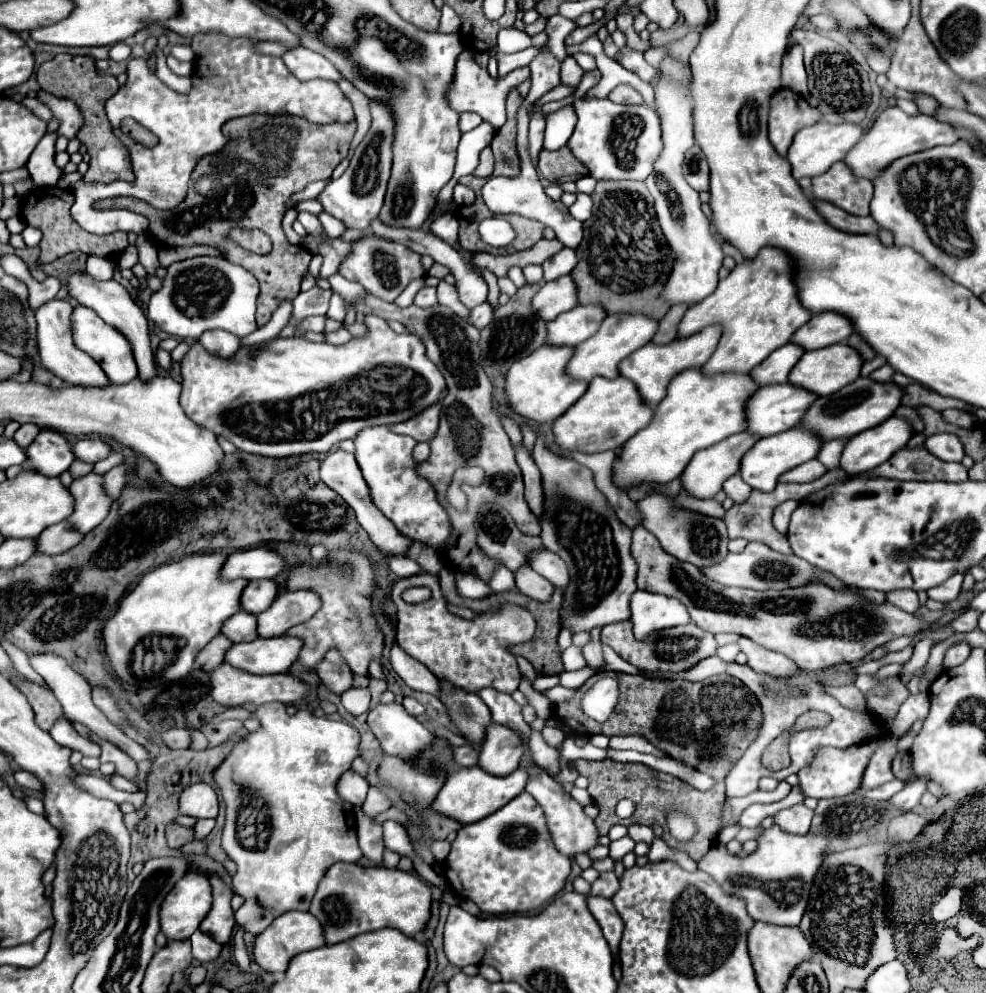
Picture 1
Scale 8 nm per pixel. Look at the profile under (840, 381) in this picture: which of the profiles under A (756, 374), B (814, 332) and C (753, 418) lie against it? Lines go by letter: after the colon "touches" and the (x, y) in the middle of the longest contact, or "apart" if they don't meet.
A: touches (793, 366)
B: touches (825, 347)
C: touches (803, 387)

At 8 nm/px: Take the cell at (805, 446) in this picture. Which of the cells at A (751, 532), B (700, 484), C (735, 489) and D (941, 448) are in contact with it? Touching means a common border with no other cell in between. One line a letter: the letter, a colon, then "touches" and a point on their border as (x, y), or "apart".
A: touches (766, 491)
B: touches (742, 456)
C: touches (744, 481)
D: apart

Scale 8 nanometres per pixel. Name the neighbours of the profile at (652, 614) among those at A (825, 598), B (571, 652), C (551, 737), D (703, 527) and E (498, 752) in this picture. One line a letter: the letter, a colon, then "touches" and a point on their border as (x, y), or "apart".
A: touches (670, 596)
B: apart
C: apart
D: apart
E: apart

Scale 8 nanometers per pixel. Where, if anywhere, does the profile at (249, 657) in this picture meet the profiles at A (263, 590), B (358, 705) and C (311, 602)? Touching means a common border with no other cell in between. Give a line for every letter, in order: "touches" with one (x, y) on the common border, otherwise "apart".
A: apart
B: apart
C: touches (271, 636)

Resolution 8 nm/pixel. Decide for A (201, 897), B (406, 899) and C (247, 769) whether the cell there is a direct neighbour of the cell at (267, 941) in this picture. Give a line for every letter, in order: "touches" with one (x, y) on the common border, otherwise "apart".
A: apart
B: touches (320, 925)
C: touches (279, 916)

